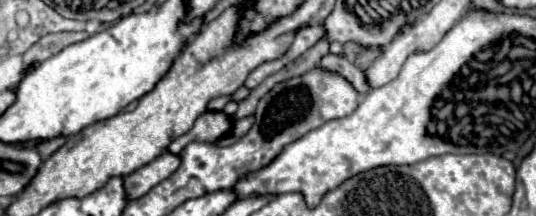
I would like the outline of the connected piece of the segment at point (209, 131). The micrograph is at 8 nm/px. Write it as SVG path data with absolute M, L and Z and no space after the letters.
M204 112L192 126L190 132L178 136L170 146L168 152L178 154L186 144L200 140L200 142L216 142L222 136L230 134L232 130L232 118L226 116L224 112Z

